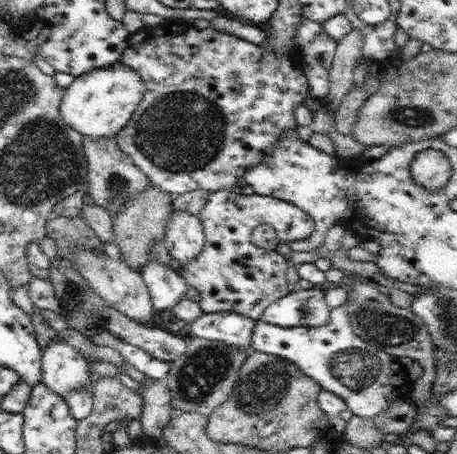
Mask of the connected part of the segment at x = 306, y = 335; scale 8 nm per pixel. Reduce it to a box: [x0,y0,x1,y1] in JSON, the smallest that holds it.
[252,303,409,419]

